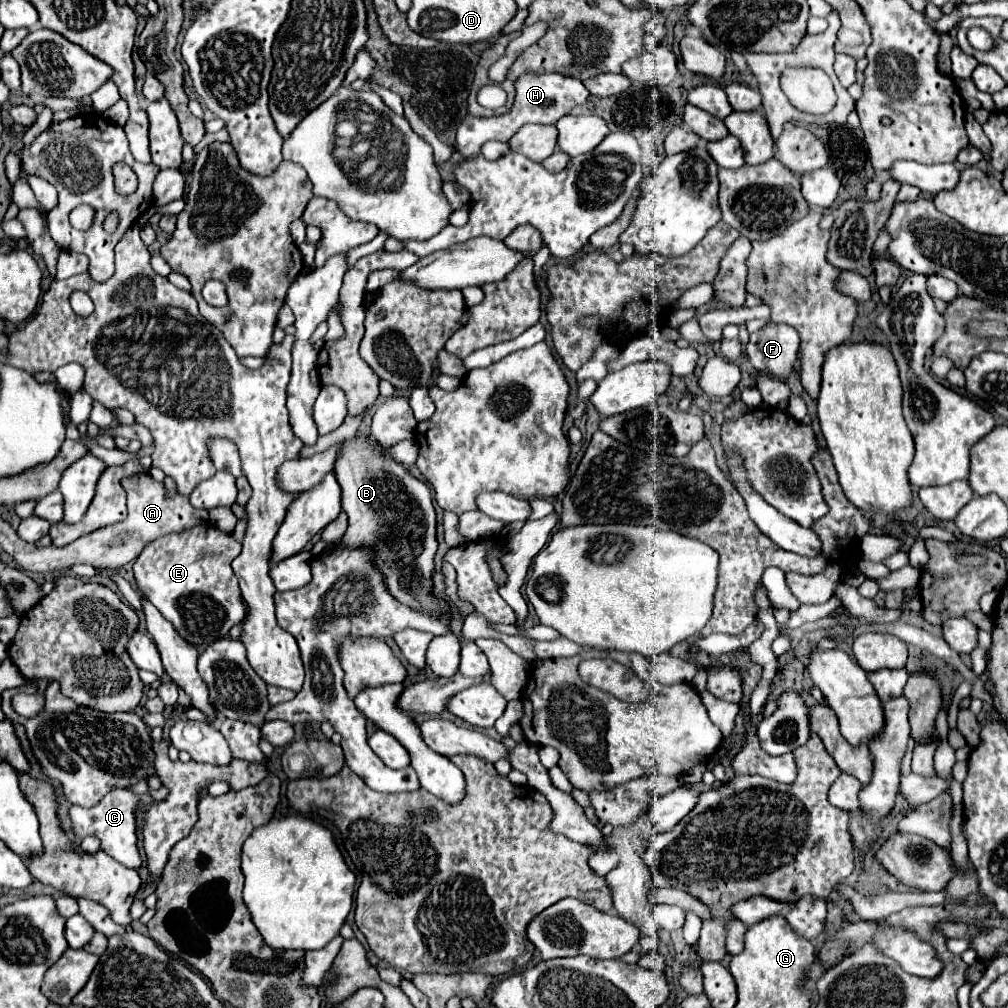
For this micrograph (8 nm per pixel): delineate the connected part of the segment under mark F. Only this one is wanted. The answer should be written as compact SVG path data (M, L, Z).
M767 323L763 329L751 333L745 351L757 371L785 381L797 361L799 335L785 323Z

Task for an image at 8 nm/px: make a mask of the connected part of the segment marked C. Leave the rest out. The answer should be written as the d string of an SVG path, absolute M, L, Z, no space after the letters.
M113 789L109 791L95 807L81 807L81 805L71 805L69 809L69 819L71 819L71 829L73 835L79 839L85 839L89 835L97 837L101 841L101 849L111 855L115 861L123 863L125 867L139 869L141 867L141 855L137 849L137 825L135 825L135 809L139 807L141 799L137 793L129 789Z

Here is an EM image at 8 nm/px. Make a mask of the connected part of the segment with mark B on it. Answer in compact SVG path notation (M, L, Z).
M371 437L351 439L341 449L335 477L343 491L343 511L349 515L349 529L341 541L353 549L371 547L389 593L411 609L433 613L439 609L439 603L431 597L433 557L437 553L431 493L425 483L411 477L393 459L387 459L383 451Z

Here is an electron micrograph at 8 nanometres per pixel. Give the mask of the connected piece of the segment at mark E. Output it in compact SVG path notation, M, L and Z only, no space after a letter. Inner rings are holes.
M211 523L159 537L149 543L133 563L137 591L173 623L185 641L191 645L209 645L245 617L237 577L231 569L239 553L241 543Z

